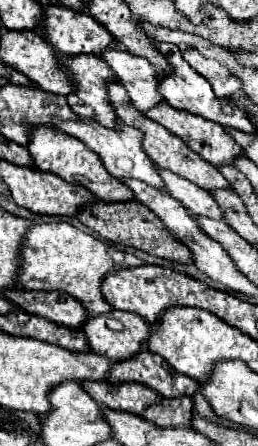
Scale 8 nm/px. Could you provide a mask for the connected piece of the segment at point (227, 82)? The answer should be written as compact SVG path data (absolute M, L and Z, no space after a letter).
M196 49L182 51L182 57L196 73L200 73L212 85L212 89L218 97L230 97L230 95L242 91L242 81L238 77L234 77L232 73L228 73L226 67L222 67L218 61L202 57Z

